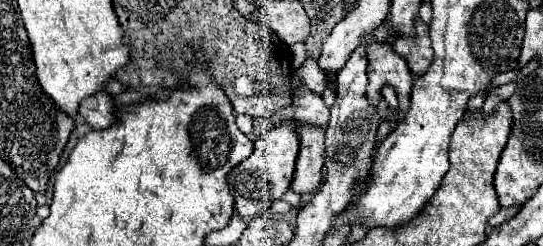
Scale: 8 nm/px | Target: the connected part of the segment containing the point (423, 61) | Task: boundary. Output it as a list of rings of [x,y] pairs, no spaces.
[[[417,16],[415,18],[415,34],[413,36],[399,36],[393,42],[393,50],[405,58],[409,70],[415,76],[423,76],[425,68],[433,62],[433,48],[429,40],[429,26]]]

